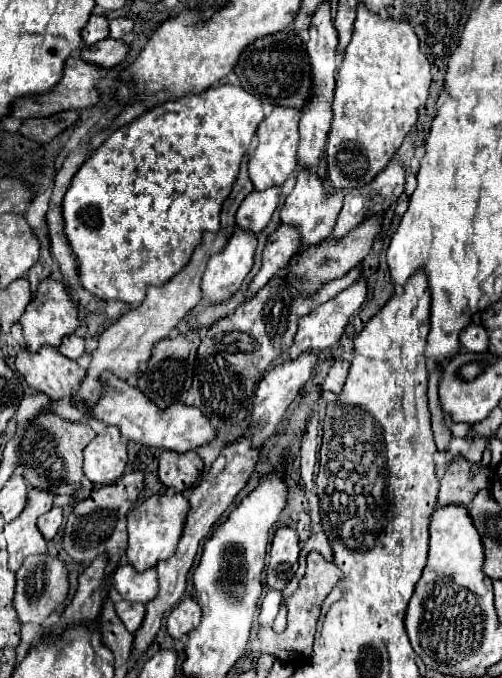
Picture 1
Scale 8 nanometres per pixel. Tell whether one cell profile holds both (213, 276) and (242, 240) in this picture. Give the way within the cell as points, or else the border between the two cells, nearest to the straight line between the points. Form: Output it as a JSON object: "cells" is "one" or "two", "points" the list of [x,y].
{"cells":"one","points":[[222,279]]}

